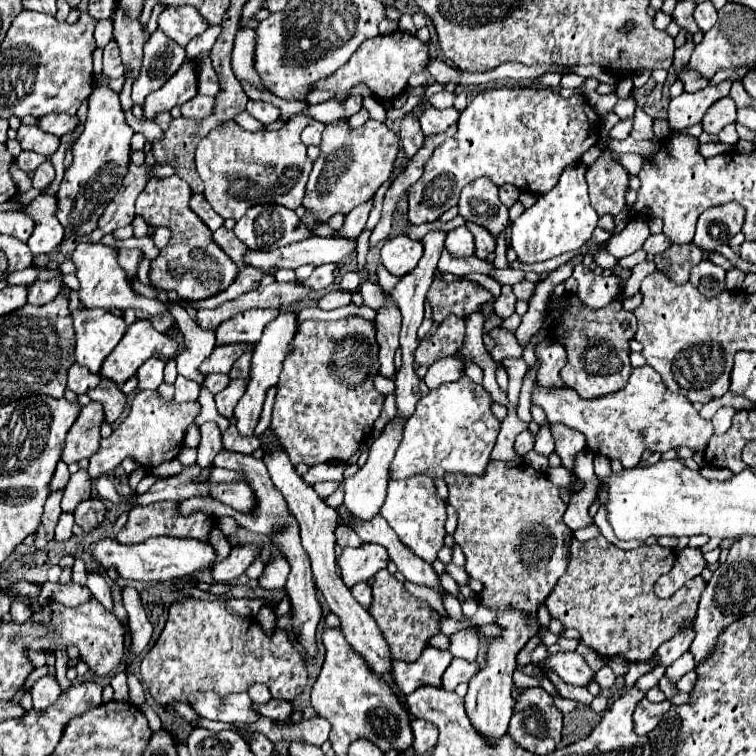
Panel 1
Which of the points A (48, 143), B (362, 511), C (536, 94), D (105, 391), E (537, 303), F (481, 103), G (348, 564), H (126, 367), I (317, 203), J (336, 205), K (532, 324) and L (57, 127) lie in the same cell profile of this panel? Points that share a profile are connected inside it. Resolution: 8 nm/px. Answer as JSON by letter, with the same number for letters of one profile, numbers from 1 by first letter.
{"A":1,"B":2,"C":3,"D":4,"E":5,"F":3,"G":6,"H":7,"I":8,"J":8,"K":5,"L":9}

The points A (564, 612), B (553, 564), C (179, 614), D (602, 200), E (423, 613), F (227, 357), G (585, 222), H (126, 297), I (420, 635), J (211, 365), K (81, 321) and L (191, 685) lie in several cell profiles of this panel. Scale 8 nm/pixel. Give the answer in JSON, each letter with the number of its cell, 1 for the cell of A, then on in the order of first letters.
{"A":1,"B":2,"C":3,"D":4,"E":5,"F":6,"G":7,"H":8,"I":5,"J":6,"K":9,"L":3}

